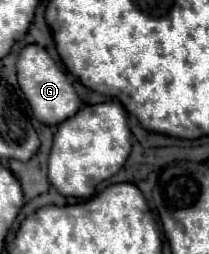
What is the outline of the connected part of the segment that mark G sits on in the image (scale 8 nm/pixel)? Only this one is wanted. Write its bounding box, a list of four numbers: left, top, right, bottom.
[18,45,80,125]

